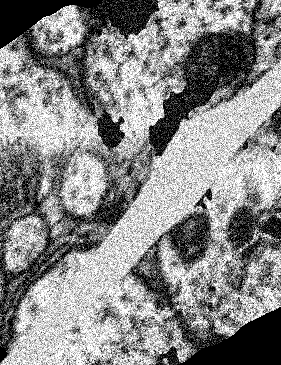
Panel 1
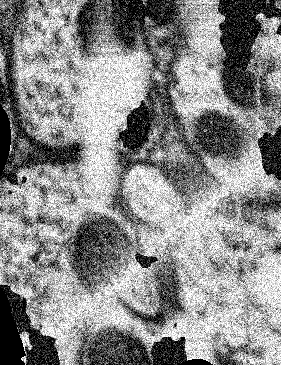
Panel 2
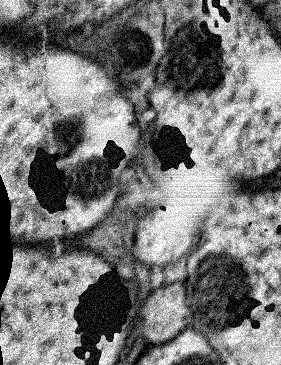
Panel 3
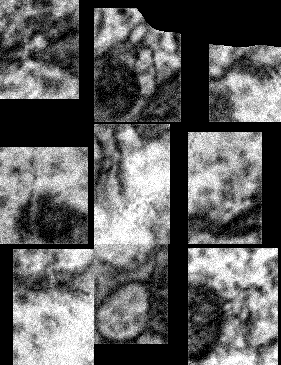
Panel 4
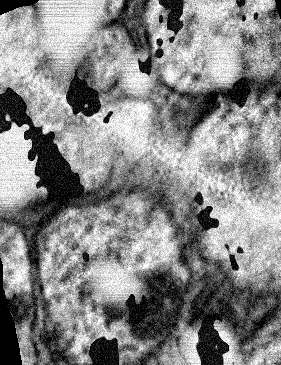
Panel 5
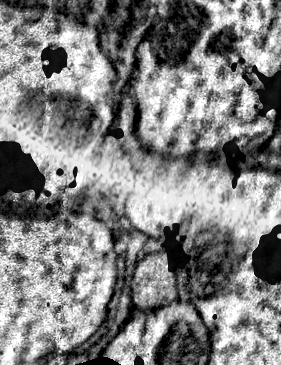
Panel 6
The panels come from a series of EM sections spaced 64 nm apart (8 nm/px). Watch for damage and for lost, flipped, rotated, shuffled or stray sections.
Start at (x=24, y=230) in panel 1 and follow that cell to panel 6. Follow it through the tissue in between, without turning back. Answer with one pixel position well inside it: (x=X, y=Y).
(x=154, y=286)

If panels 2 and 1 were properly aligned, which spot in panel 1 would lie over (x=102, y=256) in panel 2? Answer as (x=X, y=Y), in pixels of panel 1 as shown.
(x=8, y=183)

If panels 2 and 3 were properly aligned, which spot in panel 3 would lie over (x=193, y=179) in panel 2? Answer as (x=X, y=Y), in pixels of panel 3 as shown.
(x=125, y=219)

